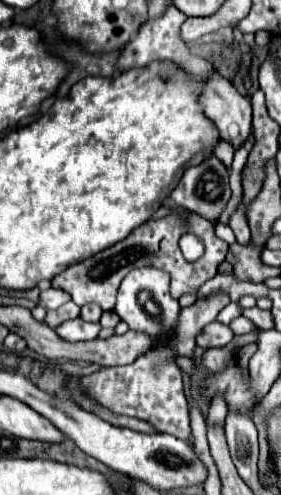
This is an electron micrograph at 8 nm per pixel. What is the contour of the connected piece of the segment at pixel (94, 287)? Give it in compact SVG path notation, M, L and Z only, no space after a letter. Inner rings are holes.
M170 214L160 220L148 220L146 224L142 224L134 232L130 232L128 238L94 254L92 258L86 258L78 264L66 268L62 274L54 276L50 282L54 288L70 292L72 300L78 306L84 306L88 302L96 302L102 306L102 310L114 310L116 290L118 290L122 278L130 270L152 266L152 268L168 272L170 274L170 296L180 298L186 292L198 290L206 280L216 276L216 268L220 262L224 262L226 252L228 252L228 244L214 234L212 222L206 222L202 216L196 214L194 218L190 218L190 222L186 222L186 226L182 226L182 222L178 222L178 218L174 218L174 214ZM184 234L194 234L204 242L204 254L196 262L188 262L180 252L178 240Z

